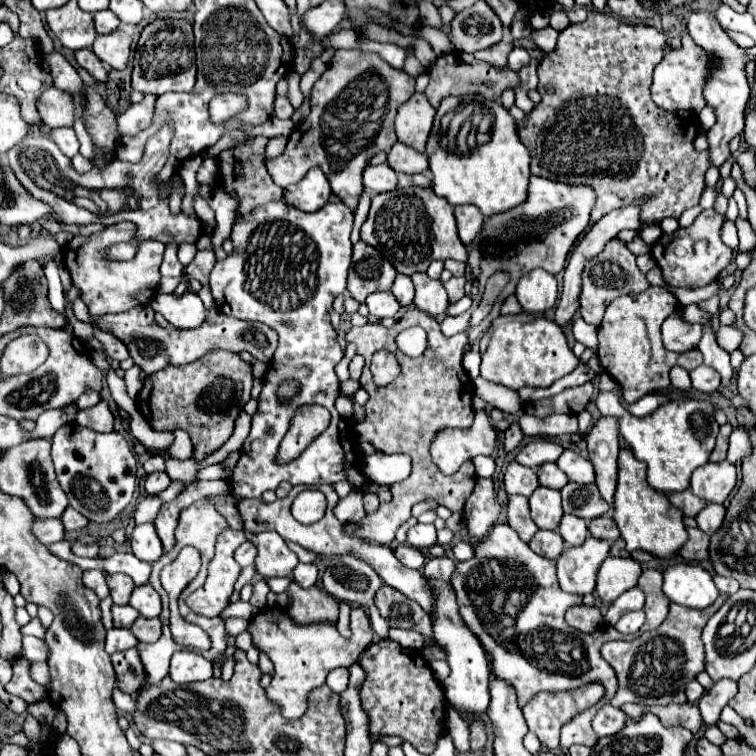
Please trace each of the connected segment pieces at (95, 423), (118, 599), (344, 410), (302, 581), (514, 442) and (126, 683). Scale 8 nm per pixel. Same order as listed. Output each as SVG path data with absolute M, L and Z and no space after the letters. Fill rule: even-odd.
M101 400L97 406L93 408L85 408L85 410L77 410L75 422L81 426L87 426L95 432L113 432L113 424L115 424L115 416L109 410L109 404L105 400Z
M109 574L107 584L109 584L111 598L115 604L129 604L129 598L131 598L135 584L127 574Z
M340 395L335 402L335 407L337 411L342 417L346 419L352 418L353 406L354 403L352 399L343 395Z
M299 564L293 572L293 580L303 586L303 588L311 588L317 584L319 576L317 576L317 566L315 564Z
M512 424L507 430L504 432L505 435L505 452L509 454L509 452L513 452L517 446L519 446L519 442L523 440L523 432L521 432L521 428L519 425Z
M137 648L115 652L111 660L117 672L117 688L127 694L139 692L139 688L145 682L145 672L143 672L143 664L137 654Z

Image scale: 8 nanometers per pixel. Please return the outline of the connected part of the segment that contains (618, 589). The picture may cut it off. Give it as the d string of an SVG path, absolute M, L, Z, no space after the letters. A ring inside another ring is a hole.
M609 556L597 572L597 596L603 602L617 600L623 592L637 586L641 576L641 564L631 558Z

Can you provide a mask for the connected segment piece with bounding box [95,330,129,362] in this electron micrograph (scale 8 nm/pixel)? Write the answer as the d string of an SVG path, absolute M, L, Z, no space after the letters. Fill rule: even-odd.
M95 330L95 338L99 338L103 344L105 344L105 356L111 358L111 360L125 360L129 358L129 350L127 346L117 338L117 336L111 336L111 332L103 332L103 330Z

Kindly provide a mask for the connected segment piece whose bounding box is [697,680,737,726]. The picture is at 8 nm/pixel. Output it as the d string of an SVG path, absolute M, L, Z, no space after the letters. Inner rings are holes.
M717 680L715 686L703 694L703 698L699 700L697 706L699 706L701 716L703 716L707 726L719 722L719 714L721 714L723 706L727 706L727 702L735 694L737 694L737 682L735 680Z

